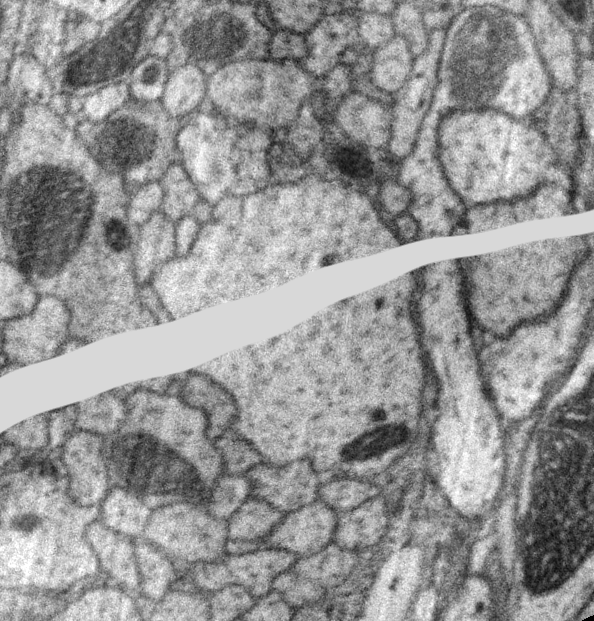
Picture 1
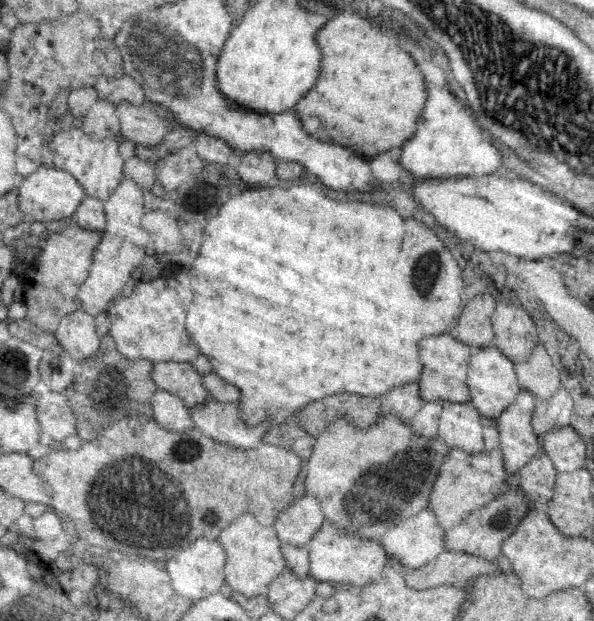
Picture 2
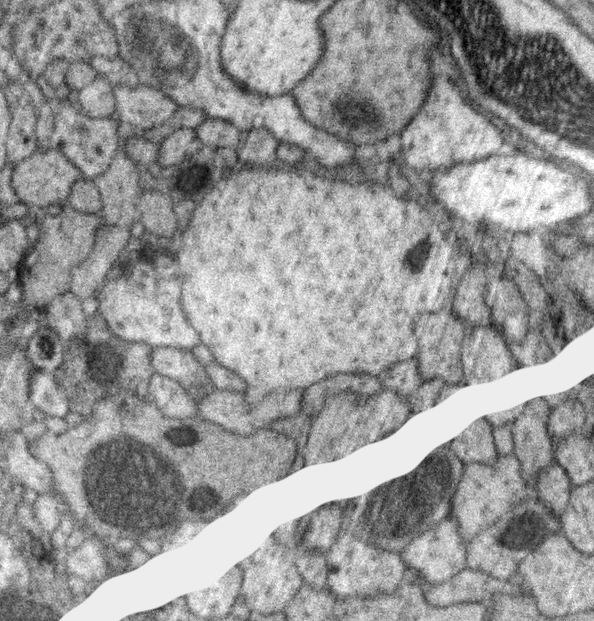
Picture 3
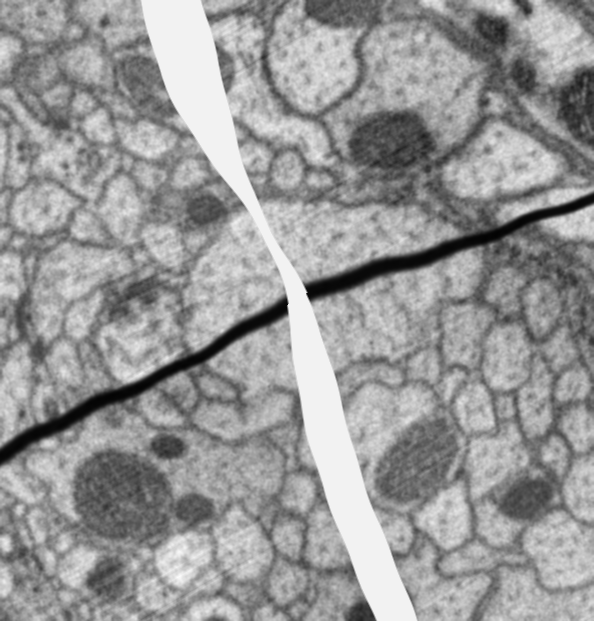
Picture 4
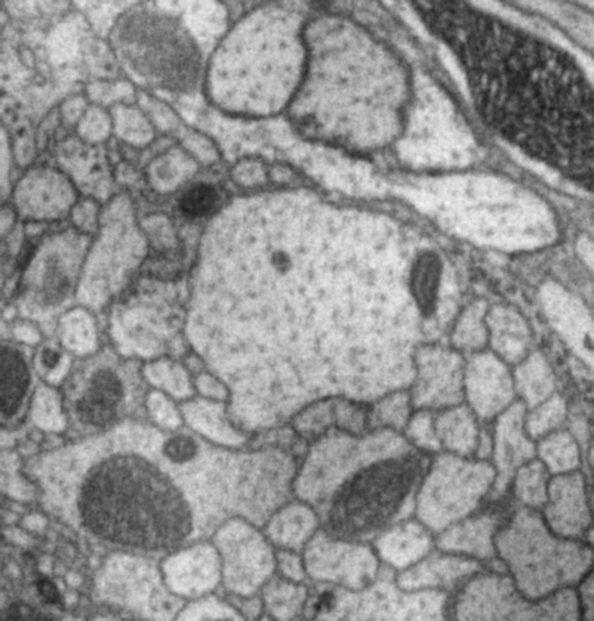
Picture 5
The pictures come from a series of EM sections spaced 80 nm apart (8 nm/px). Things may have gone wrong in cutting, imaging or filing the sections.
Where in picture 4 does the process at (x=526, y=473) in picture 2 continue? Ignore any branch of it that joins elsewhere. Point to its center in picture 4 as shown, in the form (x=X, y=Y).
(x=554, y=453)

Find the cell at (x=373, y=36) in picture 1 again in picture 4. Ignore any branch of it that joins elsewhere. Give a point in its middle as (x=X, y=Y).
(x=98, y=127)

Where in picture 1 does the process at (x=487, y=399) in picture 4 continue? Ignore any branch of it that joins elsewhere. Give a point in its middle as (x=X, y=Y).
(x=253, y=521)

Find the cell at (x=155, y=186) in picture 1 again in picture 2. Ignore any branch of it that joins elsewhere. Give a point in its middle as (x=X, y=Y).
(x=169, y=410)

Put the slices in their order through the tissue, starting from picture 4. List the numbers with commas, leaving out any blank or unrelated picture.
4, 3, 2, 5, 1

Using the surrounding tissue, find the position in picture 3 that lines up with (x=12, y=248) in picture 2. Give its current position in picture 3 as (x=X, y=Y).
(x=2, y=231)

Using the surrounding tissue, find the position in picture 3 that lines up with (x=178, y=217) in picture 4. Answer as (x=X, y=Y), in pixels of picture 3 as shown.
(x=172, y=184)

